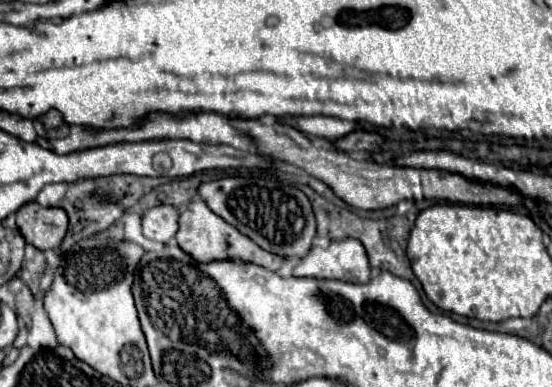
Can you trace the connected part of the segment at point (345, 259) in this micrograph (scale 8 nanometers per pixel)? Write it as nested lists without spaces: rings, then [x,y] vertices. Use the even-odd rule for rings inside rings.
[[[357,239],[331,241],[327,249],[313,247],[305,259],[293,267],[293,277],[339,279],[347,283],[369,281],[369,261],[365,247]]]

